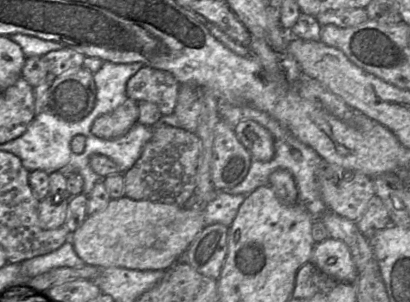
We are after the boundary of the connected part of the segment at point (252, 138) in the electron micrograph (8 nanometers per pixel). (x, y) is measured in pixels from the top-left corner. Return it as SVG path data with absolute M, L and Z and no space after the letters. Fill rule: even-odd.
M241 120L233 128L237 139L250 153L252 160L270 161L275 154L271 132L254 120Z

